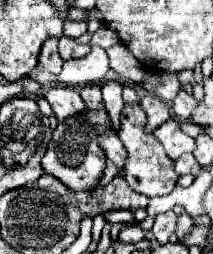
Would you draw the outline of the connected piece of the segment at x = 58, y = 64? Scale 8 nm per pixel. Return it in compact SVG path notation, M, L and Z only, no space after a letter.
M49 37L43 47L41 47L41 53L39 53L39 69L45 69L53 75L59 75L61 73L61 67L63 67L63 61L59 57L59 51L57 51L57 37Z

